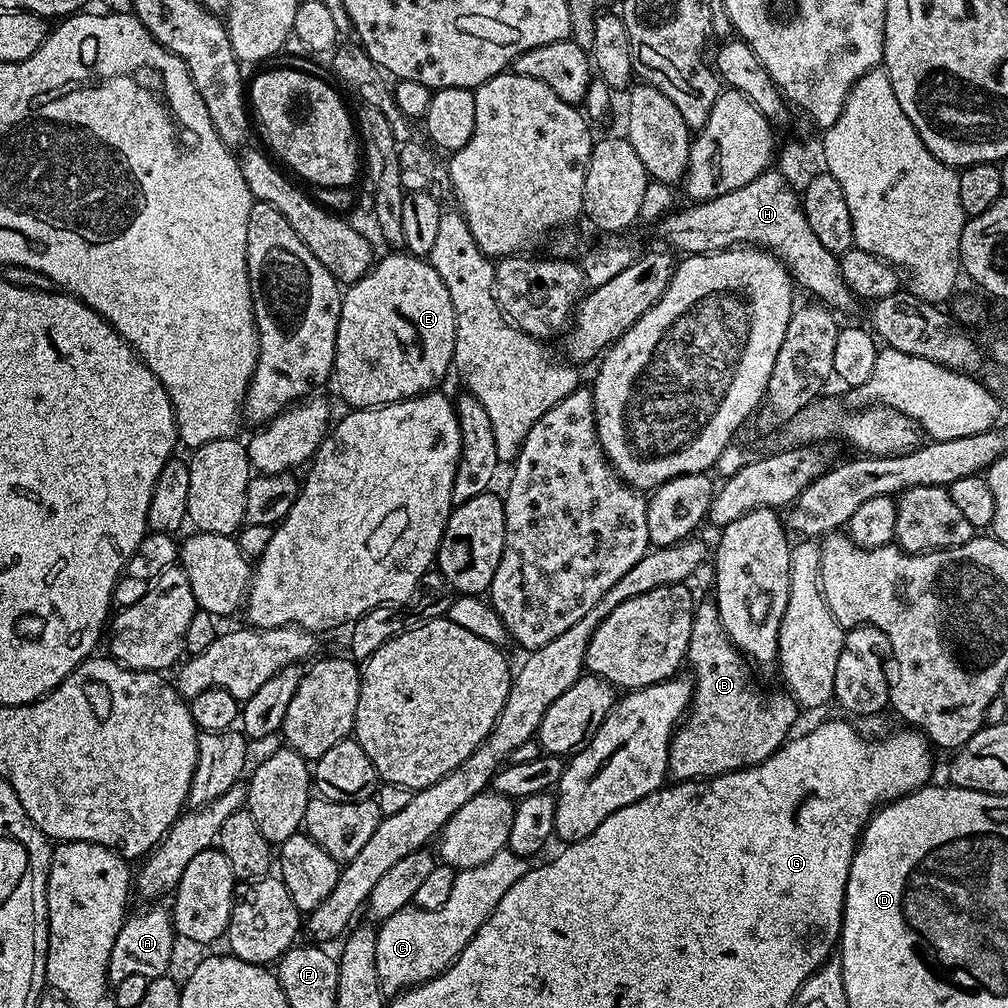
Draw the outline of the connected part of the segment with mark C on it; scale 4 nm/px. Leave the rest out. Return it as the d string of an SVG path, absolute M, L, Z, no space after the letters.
M502 851L494 854L490 862L482 862L482 866L473 868L462 868L457 871L454 878L454 886L450 889L450 898L438 906L438 910L422 910L415 906L409 906L398 910L390 918L386 918L376 928L376 941L378 942L378 982L384 991L385 997L391 998L404 991L405 988L414 988L417 984L425 984L448 969L462 954L462 950L478 934L478 930L490 918L494 906L502 902L502 894L526 874L530 864L525 857L514 854L510 851Z

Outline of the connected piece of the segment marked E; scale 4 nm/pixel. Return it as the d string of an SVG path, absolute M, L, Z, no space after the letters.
M392 250L375 261L362 278L343 289L340 317L334 350L334 384L349 409L378 408L399 400L411 400L441 387L444 375L453 367L456 341L454 306L446 282L438 278L438 270L427 259L404 250Z

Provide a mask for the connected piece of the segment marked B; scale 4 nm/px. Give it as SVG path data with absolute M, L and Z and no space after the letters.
M708 598L695 605L686 664L687 667L692 667L692 702L682 723L672 733L668 751L668 776L673 781L703 780L709 776L720 776L723 772L733 772L739 768L749 768L752 764L761 764L786 743L793 731L791 728L796 724L797 702L787 690L763 692L752 681L753 669L744 653L733 644L724 629L715 599Z

